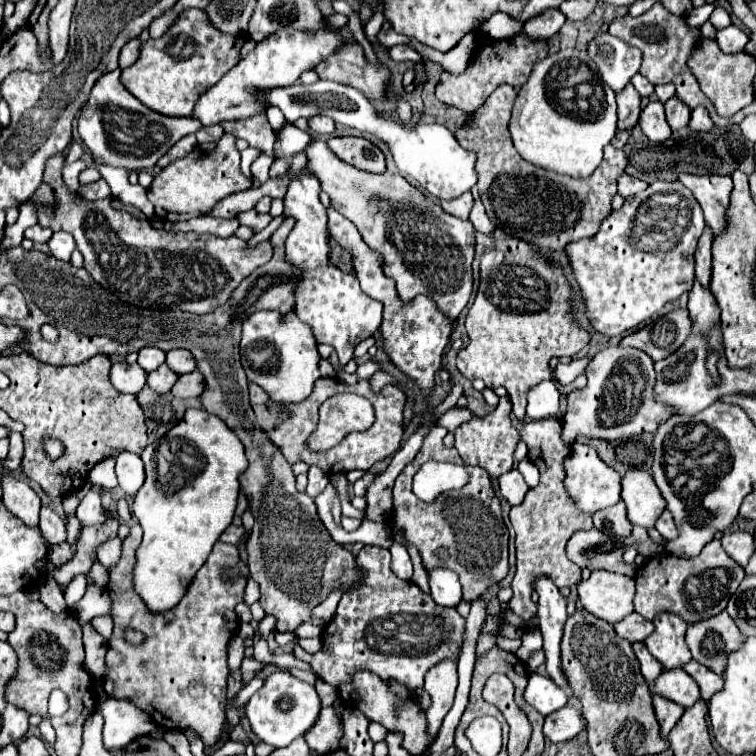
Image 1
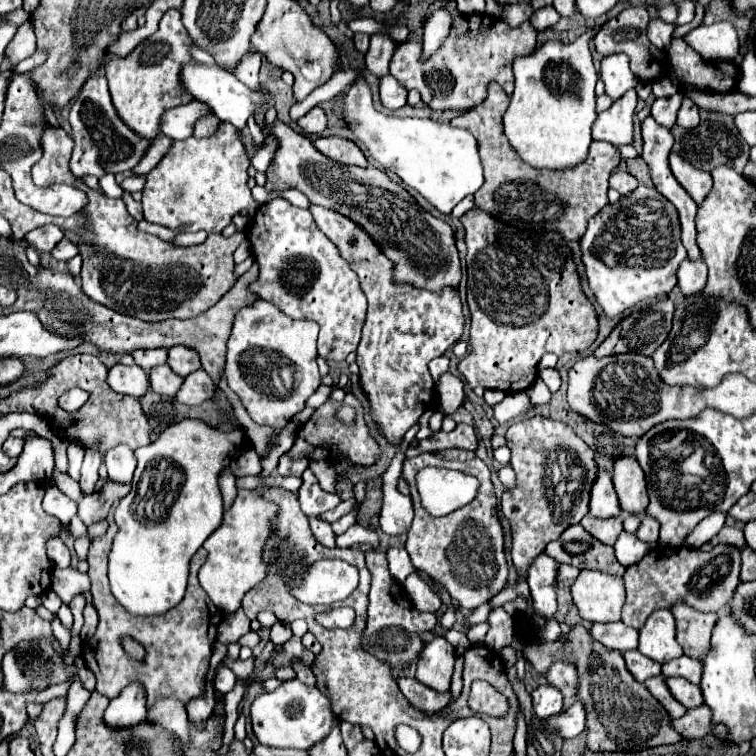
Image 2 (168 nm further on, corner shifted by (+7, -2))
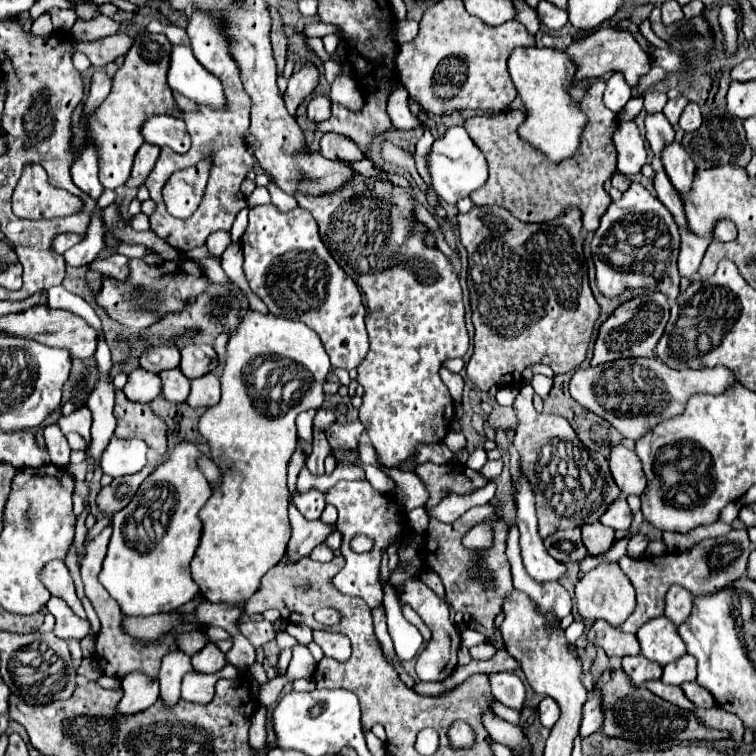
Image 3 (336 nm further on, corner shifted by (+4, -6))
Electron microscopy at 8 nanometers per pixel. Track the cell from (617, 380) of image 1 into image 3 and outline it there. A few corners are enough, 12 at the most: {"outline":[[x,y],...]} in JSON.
{"outline":[[657,357],[577,369],[571,397],[637,441],[723,393],[727,367],[677,371]]}

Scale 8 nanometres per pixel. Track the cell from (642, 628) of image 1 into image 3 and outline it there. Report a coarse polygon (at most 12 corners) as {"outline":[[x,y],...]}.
{"outline":[[599,619],[587,633],[589,643],[609,657],[639,655],[635,635]]}

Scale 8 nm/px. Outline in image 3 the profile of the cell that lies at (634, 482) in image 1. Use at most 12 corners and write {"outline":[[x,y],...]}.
{"outline":[[611,447],[611,475],[627,495],[641,495],[647,479],[633,449]]}

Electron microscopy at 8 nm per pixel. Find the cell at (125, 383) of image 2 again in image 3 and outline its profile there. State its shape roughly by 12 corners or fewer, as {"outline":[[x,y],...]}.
{"outline":[[141,367],[129,373],[127,399],[151,403],[161,395],[159,375]]}

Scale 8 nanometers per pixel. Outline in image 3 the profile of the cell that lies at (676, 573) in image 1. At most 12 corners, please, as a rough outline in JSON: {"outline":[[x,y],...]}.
{"outline":[[745,529],[683,553],[621,557],[637,593],[625,633],[661,617],[665,593],[707,595],[745,575]]}

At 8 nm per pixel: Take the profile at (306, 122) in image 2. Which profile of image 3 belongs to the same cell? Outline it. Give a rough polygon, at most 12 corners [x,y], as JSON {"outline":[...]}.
{"outline":[[325,95],[313,97],[307,115],[313,123],[329,119],[331,101]]}

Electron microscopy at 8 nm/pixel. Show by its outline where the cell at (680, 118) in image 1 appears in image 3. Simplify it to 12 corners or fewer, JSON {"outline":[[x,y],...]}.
{"outline":[[679,95],[677,99],[669,99],[663,107],[665,117],[671,125],[677,125],[687,97]]}

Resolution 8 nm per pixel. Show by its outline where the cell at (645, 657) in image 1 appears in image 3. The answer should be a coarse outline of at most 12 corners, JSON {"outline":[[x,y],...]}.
{"outline":[[643,655],[623,657],[623,671],[635,685],[661,679],[663,667]]}

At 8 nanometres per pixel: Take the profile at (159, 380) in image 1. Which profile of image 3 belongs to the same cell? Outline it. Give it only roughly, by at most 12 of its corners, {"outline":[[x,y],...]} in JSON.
{"outline":[[179,371],[159,373],[163,397],[185,403],[191,393],[191,381]]}

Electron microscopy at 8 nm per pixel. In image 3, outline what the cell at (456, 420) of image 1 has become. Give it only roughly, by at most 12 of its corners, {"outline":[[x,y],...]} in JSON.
{"outline":[[449,431],[445,445],[453,455],[465,449],[463,433]]}

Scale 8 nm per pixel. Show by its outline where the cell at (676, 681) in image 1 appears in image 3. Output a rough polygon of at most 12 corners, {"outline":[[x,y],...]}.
{"outline":[[699,683],[681,689],[695,707],[713,707],[713,695]]}

